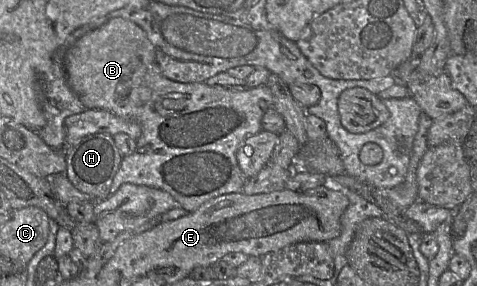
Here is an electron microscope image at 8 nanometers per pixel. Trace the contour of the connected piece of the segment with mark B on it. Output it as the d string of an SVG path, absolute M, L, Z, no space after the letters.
M121 17L109 18L102 25L90 29L82 36L63 50L63 70L67 83L75 95L79 98L86 109L107 110L113 114L138 122L141 126L141 136L136 140L135 151L127 156L122 157L120 167L115 174L110 195L114 194L124 183L132 183L137 185L145 185L168 192L180 204L180 207L188 212L192 212L199 208L205 202L219 197L224 194L242 192L247 182L247 177L240 169L236 157L239 146L250 136L262 131L262 116L265 111L273 108L273 96L271 90L266 84L259 85L254 88L245 88L243 90L229 90L225 88L216 88L207 85L205 82L200 83L182 83L176 82L165 77L157 63L154 47L149 41L146 33L137 24Z

